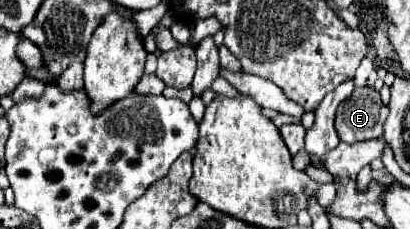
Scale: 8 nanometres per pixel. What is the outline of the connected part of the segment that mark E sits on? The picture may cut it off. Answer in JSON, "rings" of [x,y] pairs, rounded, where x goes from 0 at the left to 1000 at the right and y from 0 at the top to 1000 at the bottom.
{"rings":[[[880,380],[841,432],[817,511],[817,563],[841,624],[871,624],[895,607],[924,607],[934,590],[934,537],[949,476],[929,450],[924,397],[910,380]]]}

